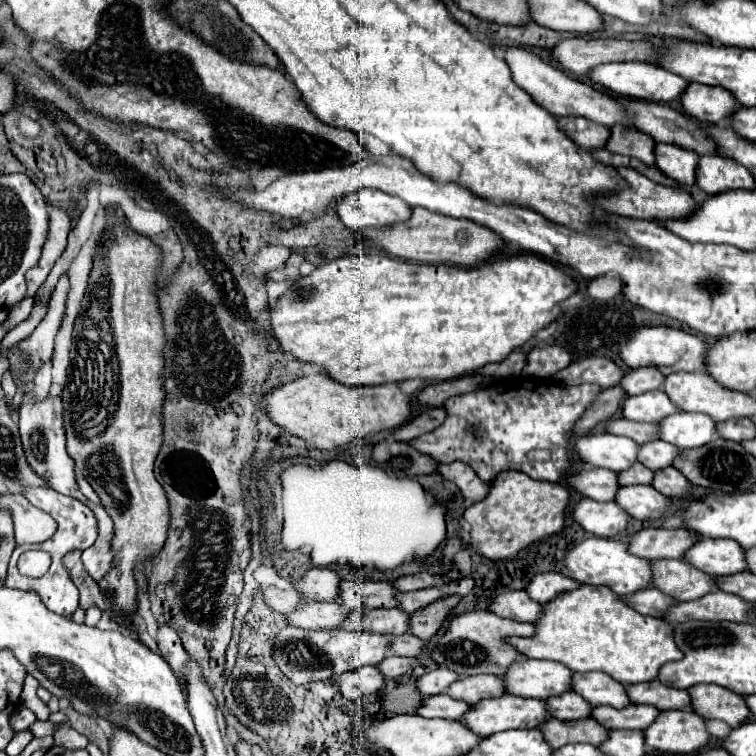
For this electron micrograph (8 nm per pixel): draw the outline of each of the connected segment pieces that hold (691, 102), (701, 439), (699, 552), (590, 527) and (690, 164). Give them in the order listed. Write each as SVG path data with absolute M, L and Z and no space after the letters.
M692 82L686 88L680 102L690 116L694 116L698 122L708 122L708 124L728 124L732 112L740 108L732 92L696 82Z
M678 412L664 418L660 424L660 438L678 446L678 448L702 448L716 440L718 422L704 414Z
M698 540L684 556L686 562L712 576L730 576L746 570L744 548L736 540Z
M582 498L574 510L574 520L588 532L600 538L614 538L622 534L628 526L628 514L614 502L596 502Z
M658 142L654 148L656 166L678 184L692 186L696 180L696 164L698 154L686 148L680 148L676 144L662 144Z

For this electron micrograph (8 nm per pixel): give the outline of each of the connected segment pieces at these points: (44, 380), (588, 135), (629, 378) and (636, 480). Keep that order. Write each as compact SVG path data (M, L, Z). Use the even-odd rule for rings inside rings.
M48 360L48 362L44 362L44 364L40 366L40 370L38 370L34 382L36 382L34 392L36 392L40 398L46 396L48 390L50 390L50 384L52 384L52 360Z
M556 116L558 128L580 148L594 150L602 148L610 136L610 128L596 124L594 120L580 118L580 116Z
M638 368L626 374L620 382L620 386L630 394L644 394L650 390L660 390L664 386L666 376L658 368Z
M636 462L632 468L624 470L618 474L620 478L620 484L628 484L628 486L634 486L634 484L652 484L652 476L654 472L650 468L644 468L644 464Z

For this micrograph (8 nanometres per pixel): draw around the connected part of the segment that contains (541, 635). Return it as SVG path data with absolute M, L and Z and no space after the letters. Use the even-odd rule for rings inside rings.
M588 584L544 604L536 634L532 638L510 638L510 644L528 658L554 660L574 672L600 670L622 684L652 682L666 662L684 658L674 642L674 628L666 620L642 616L610 588Z

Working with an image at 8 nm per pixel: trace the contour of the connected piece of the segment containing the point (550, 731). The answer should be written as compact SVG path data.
M550 718L548 724L540 726L540 730L544 730L544 738L554 750L566 744L576 744L576 742L588 742L588 744L600 746L608 738L608 732L610 732L608 728L602 728L602 724L594 718L572 720L572 722Z

